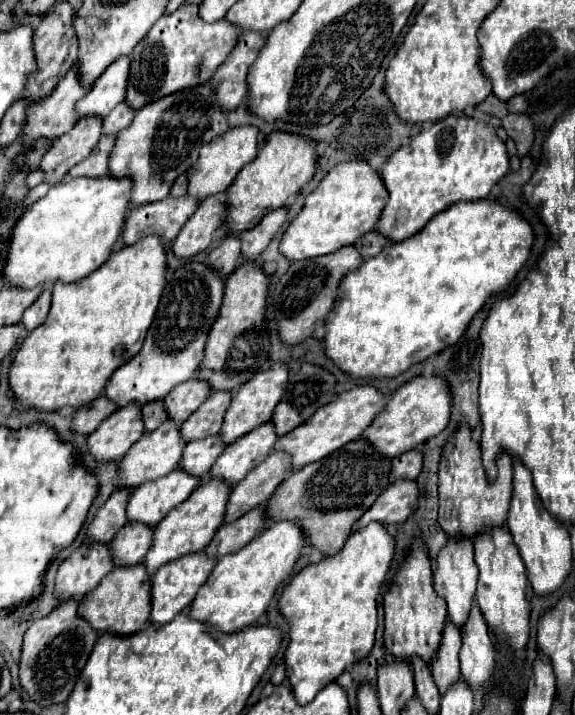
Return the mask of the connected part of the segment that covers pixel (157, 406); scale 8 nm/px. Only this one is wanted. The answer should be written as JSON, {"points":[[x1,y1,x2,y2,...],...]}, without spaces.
{"points":[[163,400,149,402,149,404,145,404,143,408,145,408,145,432,157,428,161,422,167,420,167,410,165,410]]}

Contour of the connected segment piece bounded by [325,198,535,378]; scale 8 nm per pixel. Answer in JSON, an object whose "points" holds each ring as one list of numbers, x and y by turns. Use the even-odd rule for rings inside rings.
{"points":[[483,198,449,206,445,212,433,216,417,236,389,244,385,252,365,260,361,268,343,278,333,312,325,320,327,356,353,378,399,376,409,366,455,344,483,304,507,290,515,280,517,272,527,264,533,242,535,232,531,224,517,210,497,200]]}

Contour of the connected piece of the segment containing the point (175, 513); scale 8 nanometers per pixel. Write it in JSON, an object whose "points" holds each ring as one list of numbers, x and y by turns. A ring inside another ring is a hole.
{"points":[[207,478,193,490,193,494,181,504,175,506,157,526,155,526,155,536,153,536,153,546,147,552,143,564,149,570,149,574,155,574,159,566,177,560,185,554,193,554,199,550,205,550,205,546,213,540,215,532,225,520,225,510,227,510,227,500,231,494,233,486,225,480,217,478]]}

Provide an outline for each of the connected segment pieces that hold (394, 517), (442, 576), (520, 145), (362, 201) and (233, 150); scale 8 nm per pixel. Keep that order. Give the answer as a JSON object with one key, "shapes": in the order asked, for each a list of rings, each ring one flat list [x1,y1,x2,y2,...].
{"shapes":[[[395,480,381,492,377,498,377,504,361,516,357,522,357,528,367,526,369,522,381,522,381,524,403,524,419,506,419,488,415,480]],[[449,544,441,550,437,558,437,574,435,574,435,592,447,602,449,608,449,620,463,628,463,624,469,620,473,602,475,602,475,590,479,580,479,568,473,560,473,546,471,544]],[[507,114,501,118,507,134,515,140,517,144,517,154,519,156,527,156,533,148,533,140,535,140,535,124,529,116,523,114]],[[365,160,337,164,323,182,307,196,303,210,289,224,281,240,281,252,289,260,305,260,337,252,343,246,355,244,365,232,375,230,379,216,389,200,389,192,381,174]],[[237,126,237,128,227,130,221,136,213,138,209,144,205,144,205,148,201,148,197,164,187,174,189,176,189,194,203,200,207,196,215,196,215,194,225,192,231,186,231,182,235,180,235,176,239,174,239,170,245,164,249,164,251,160,255,160,257,152,259,152,257,126]]]}

